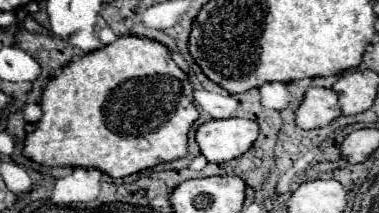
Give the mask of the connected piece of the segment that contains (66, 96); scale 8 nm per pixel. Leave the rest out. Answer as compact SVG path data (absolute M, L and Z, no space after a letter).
M121 36L109 46L67 64L59 76L49 80L39 102L43 116L33 124L33 132L27 132L23 154L41 166L95 168L111 178L125 178L161 162L183 158L187 156L187 132L199 118L191 94L193 86L187 74L173 62L163 44Z

